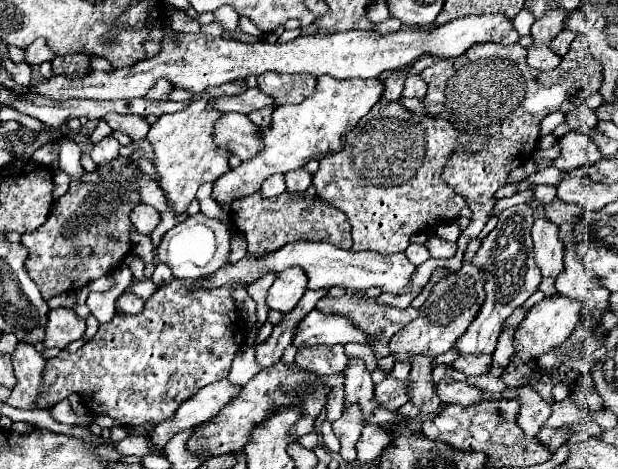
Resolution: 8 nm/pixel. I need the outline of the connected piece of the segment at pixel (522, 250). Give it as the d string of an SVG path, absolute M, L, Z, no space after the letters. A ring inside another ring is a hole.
M528 203L514 205L514 207L504 209L498 215L498 225L482 241L482 247L476 253L472 263L476 267L480 267L480 271L484 275L486 301L484 301L478 317L472 321L470 329L454 345L460 351L460 355L466 355L466 353L474 353L474 355L494 353L496 341L500 337L502 323L510 317L510 313L514 309L518 309L538 289L538 285L542 281L542 275L540 275L538 265L534 263L534 249L532 249L532 237L530 237L532 225L534 225L532 207ZM502 261L506 261L504 267L502 267Z

